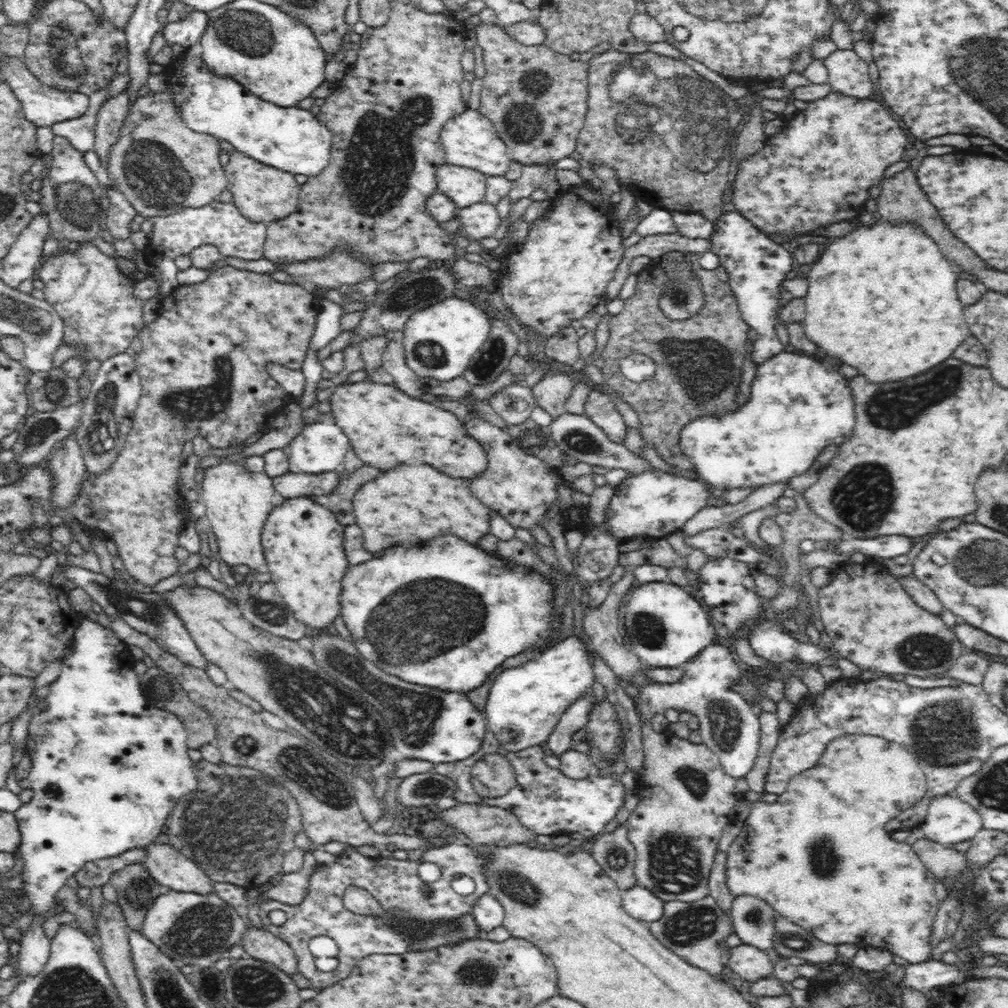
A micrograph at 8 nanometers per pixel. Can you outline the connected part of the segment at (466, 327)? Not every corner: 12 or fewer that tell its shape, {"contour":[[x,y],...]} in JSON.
{"contour":[[464,298],[417,310],[399,334],[417,378],[452,380],[491,329]]}

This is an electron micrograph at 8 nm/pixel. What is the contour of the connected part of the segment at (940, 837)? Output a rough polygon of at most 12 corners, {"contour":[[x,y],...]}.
{"contour":[[944,795],[929,802],[918,827],[950,846],[974,838],[979,811]]}

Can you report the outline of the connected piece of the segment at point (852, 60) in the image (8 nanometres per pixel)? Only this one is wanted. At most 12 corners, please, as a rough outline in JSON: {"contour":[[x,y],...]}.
{"contour":[[853,49],[821,60],[837,93],[872,94],[869,64]]}

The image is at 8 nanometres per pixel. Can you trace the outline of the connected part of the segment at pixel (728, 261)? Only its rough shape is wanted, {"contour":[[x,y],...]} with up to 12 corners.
{"contour":[[736,210],[707,240],[727,272],[752,360],[776,336],[793,256]]}

